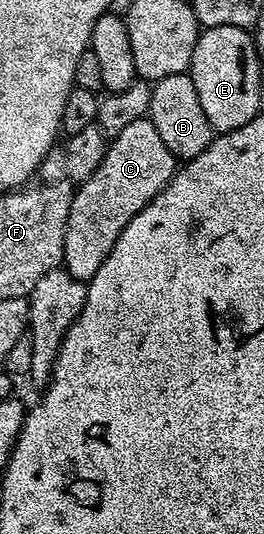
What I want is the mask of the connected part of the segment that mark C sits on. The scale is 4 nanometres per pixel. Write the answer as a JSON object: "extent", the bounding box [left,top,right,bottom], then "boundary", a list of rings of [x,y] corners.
{"extent":[63,117,178,281],"boundary":[[[148,117],[131,121],[131,125],[123,129],[123,133],[112,136],[108,140],[99,169],[95,169],[95,173],[91,173],[91,177],[87,177],[87,181],[80,184],[73,192],[63,245],[63,266],[71,273],[71,277],[82,281],[93,278],[99,265],[103,265],[107,253],[115,249],[115,241],[119,241],[119,233],[123,233],[123,229],[127,229],[129,222],[169,184],[178,166],[178,160],[173,158],[171,149],[163,145],[159,132]]]}

